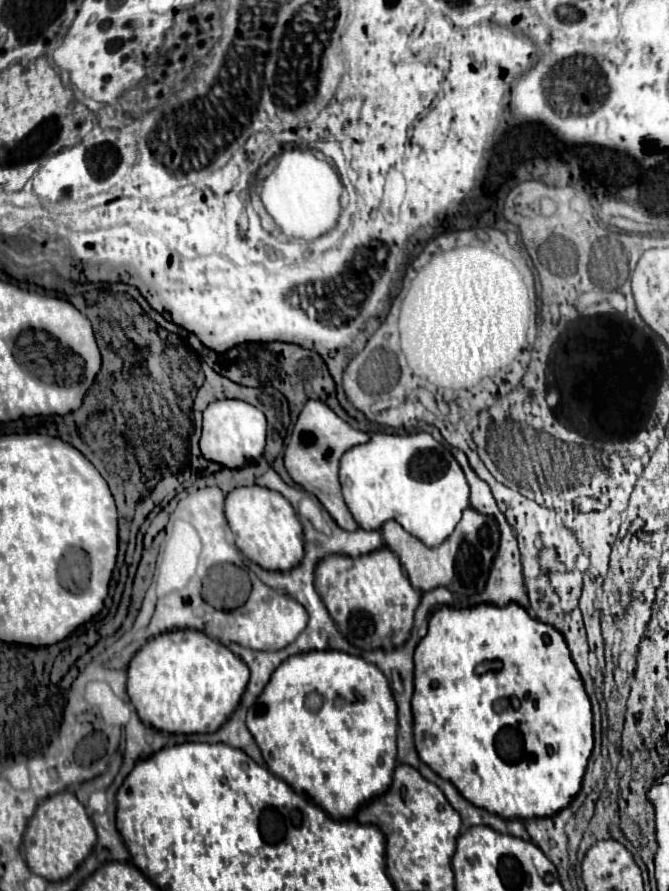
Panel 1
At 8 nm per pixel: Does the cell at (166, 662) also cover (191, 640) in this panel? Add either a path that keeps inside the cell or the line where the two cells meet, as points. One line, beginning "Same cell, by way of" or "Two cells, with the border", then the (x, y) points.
Same cell, by way of (165, 659), (179, 657)

